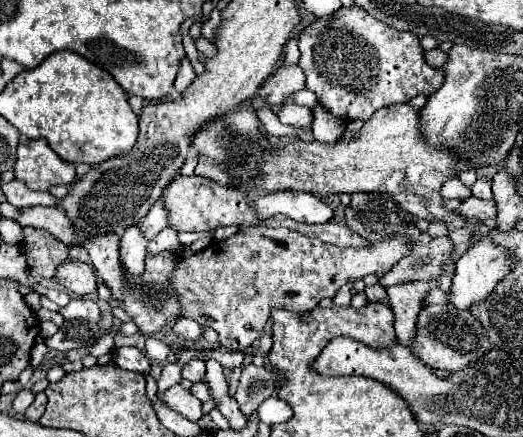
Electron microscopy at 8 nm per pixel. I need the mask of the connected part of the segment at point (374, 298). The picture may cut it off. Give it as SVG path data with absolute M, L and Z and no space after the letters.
M376 284L376 286L366 286L366 298L368 298L370 302L382 302L382 304L390 306L390 302L388 302L388 294L386 294L386 288L380 286L380 284Z

